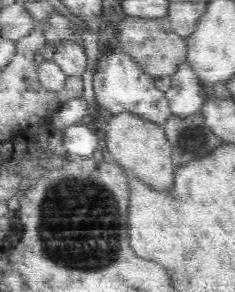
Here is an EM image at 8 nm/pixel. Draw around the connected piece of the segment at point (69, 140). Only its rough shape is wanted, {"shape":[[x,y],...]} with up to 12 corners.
{"shape":[[70,125],[63,145],[70,156],[92,157],[102,147],[93,126]]}

